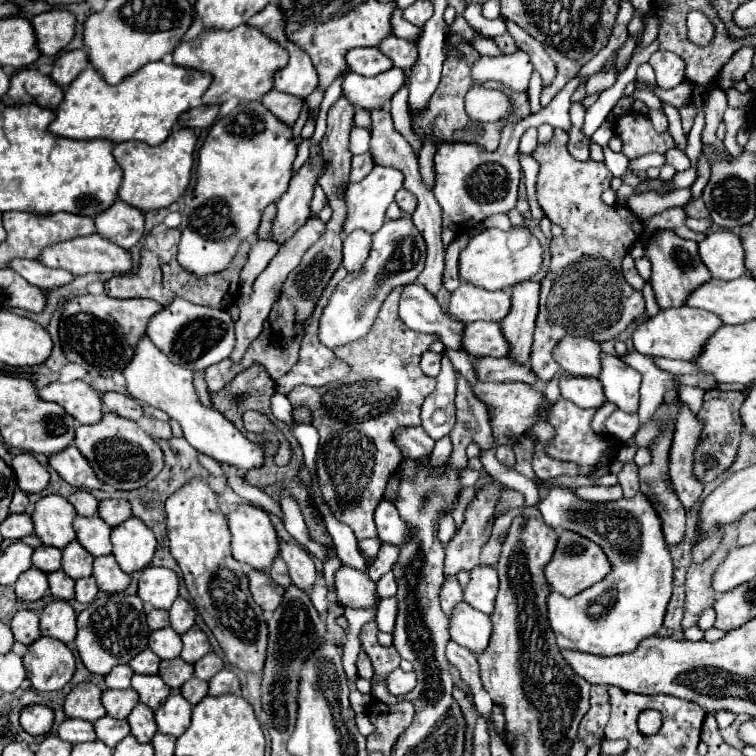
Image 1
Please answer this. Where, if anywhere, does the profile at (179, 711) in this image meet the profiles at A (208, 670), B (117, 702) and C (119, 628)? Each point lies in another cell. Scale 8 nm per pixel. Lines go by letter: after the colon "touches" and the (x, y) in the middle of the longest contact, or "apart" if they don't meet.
A: apart
B: apart
C: apart

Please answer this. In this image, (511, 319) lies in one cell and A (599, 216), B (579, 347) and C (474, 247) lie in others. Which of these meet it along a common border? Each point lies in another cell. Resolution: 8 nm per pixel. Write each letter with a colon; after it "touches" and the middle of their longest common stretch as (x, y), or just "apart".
A: touches (535, 322)
B: apart
C: touches (520, 282)

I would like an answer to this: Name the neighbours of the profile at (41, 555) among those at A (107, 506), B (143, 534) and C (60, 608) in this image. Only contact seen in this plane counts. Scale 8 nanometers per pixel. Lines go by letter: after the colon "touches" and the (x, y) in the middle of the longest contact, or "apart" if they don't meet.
A: apart
B: apart
C: apart

